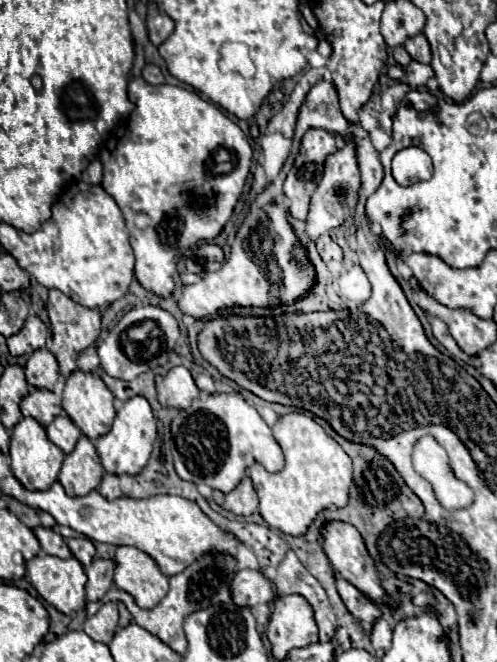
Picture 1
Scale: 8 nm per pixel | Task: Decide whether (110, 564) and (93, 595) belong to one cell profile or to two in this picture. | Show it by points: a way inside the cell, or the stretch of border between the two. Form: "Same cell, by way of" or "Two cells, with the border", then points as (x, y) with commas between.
Same cell, by way of (104, 582)

